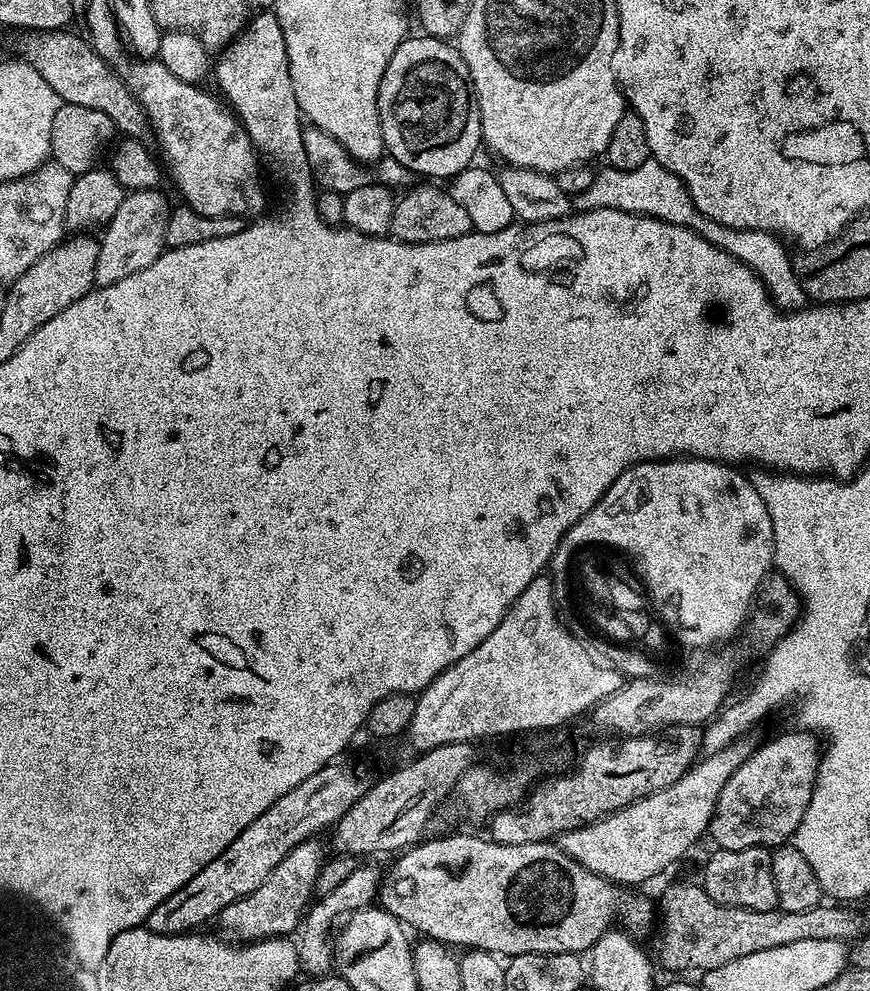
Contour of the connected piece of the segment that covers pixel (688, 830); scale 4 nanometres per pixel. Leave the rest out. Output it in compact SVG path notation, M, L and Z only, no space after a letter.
M737 738L722 750L707 753L703 757L705 760L697 759L688 772L682 774L678 782L666 786L666 790L658 790L626 808L619 808L593 824L583 824L573 832L563 833L559 837L558 847L567 856L573 856L579 864L586 866L586 870L606 877L617 886L644 886L640 884L646 883L651 876L658 875L663 868L670 867L675 860L682 859L695 846L696 839L707 833L718 794L722 794L722 786L730 782L730 774L734 774L734 770L738 770L738 766L742 766L742 762L746 762L746 758L752 753L753 741L744 739L748 738Z

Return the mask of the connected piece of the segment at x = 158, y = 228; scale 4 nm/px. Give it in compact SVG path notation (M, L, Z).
M155 187L129 191L114 216L103 225L104 237L99 237L96 284L113 284L146 266L150 266L166 251L164 235L168 225L170 203Z

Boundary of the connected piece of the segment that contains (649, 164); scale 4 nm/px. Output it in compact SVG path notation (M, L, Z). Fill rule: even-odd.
M649 158L642 162L634 170L618 170L604 166L595 173L593 182L586 190L574 196L574 204L581 212L589 212L595 208L617 208L622 212L635 212L641 216L653 216L659 220L665 220L670 224L682 224L685 226L695 225L698 220L698 213L692 206L692 199L688 197L686 186L670 170L659 164L657 160Z

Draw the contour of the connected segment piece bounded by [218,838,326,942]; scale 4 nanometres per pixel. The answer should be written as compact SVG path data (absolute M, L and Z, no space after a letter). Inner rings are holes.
M313 838L294 846L294 850L290 850L290 854L282 858L278 866L274 866L270 878L266 878L266 882L262 882L258 890L243 896L241 900L230 902L230 906L220 911L218 924L229 928L236 935L233 937L244 942L278 938L292 934L288 932L294 931L295 928L297 931L298 925L305 919L313 903L318 874L326 863L324 848L319 844L320 842L319 839Z

